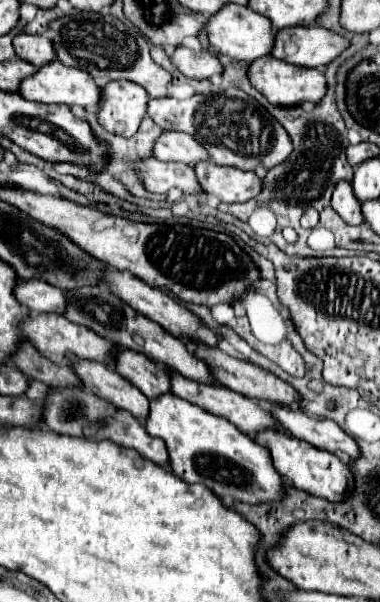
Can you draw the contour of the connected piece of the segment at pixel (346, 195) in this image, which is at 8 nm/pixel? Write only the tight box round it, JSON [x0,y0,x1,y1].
[331,181,363,225]

